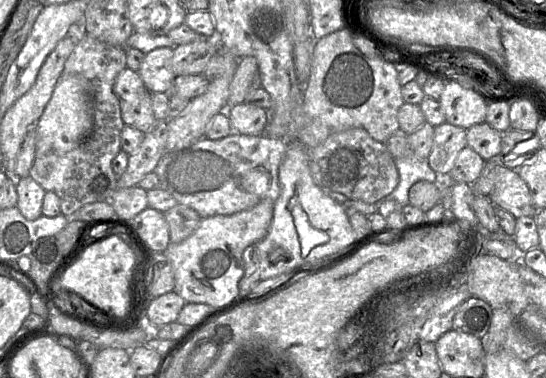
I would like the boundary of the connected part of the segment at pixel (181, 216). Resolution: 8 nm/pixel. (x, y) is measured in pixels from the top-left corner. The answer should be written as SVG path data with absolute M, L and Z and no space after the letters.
M179 203L163 214L172 243L180 243L191 236L202 219L194 209Z

